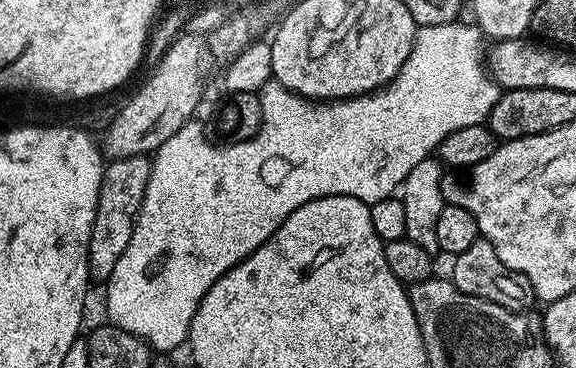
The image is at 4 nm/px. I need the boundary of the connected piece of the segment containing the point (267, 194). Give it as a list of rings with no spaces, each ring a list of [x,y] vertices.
[[[473,22],[460,23],[421,25],[415,31],[414,45],[404,62],[404,66],[400,66],[396,78],[392,78],[386,87],[380,88],[376,92],[366,92],[363,96],[347,96],[345,100],[332,100],[329,102],[315,102],[307,97],[289,92],[280,83],[271,82],[272,50],[269,43],[265,39],[262,41],[262,38],[258,38],[255,39],[254,43],[246,45],[241,52],[237,53],[227,63],[231,64],[227,66],[226,73],[222,76],[222,88],[223,93],[226,94],[232,92],[258,92],[260,90],[262,124],[258,128],[258,133],[251,140],[245,140],[239,144],[221,145],[217,142],[209,144],[206,141],[205,134],[202,133],[201,126],[197,124],[197,119],[192,118],[187,124],[180,126],[180,130],[176,130],[176,134],[172,134],[172,138],[168,138],[168,142],[164,142],[164,146],[160,146],[157,152],[153,153],[150,161],[148,186],[144,190],[140,210],[137,216],[134,217],[132,238],[128,238],[128,246],[124,246],[124,254],[120,254],[120,259],[116,262],[116,267],[112,269],[112,274],[104,281],[104,288],[106,288],[105,319],[114,327],[145,340],[151,349],[158,351],[159,348],[162,352],[170,352],[173,348],[180,347],[181,344],[183,347],[190,335],[190,323],[204,298],[204,294],[208,294],[208,290],[212,290],[214,283],[225,272],[232,270],[241,260],[252,255],[264,242],[268,242],[268,238],[272,238],[272,234],[276,234],[276,230],[282,225],[284,218],[288,218],[288,214],[292,214],[292,210],[304,206],[304,202],[312,202],[316,198],[324,198],[325,196],[351,196],[352,198],[360,198],[360,202],[368,205],[380,202],[384,198],[395,195],[401,189],[404,178],[408,178],[412,166],[416,166],[422,160],[427,159],[437,149],[438,144],[444,142],[444,138],[447,138],[448,134],[452,134],[454,130],[461,130],[466,126],[476,126],[489,121],[492,106],[496,106],[496,102],[501,98],[504,89],[490,77],[484,63],[484,44],[482,48],[484,37],[482,31]]]

